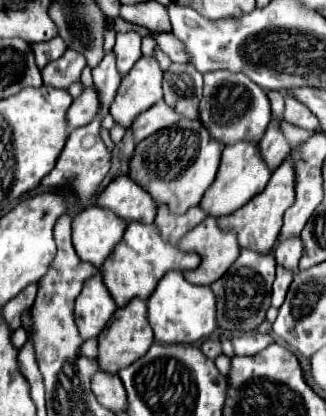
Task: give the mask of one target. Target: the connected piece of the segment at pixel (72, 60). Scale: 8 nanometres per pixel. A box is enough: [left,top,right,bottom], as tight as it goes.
[41,49,87,89]

